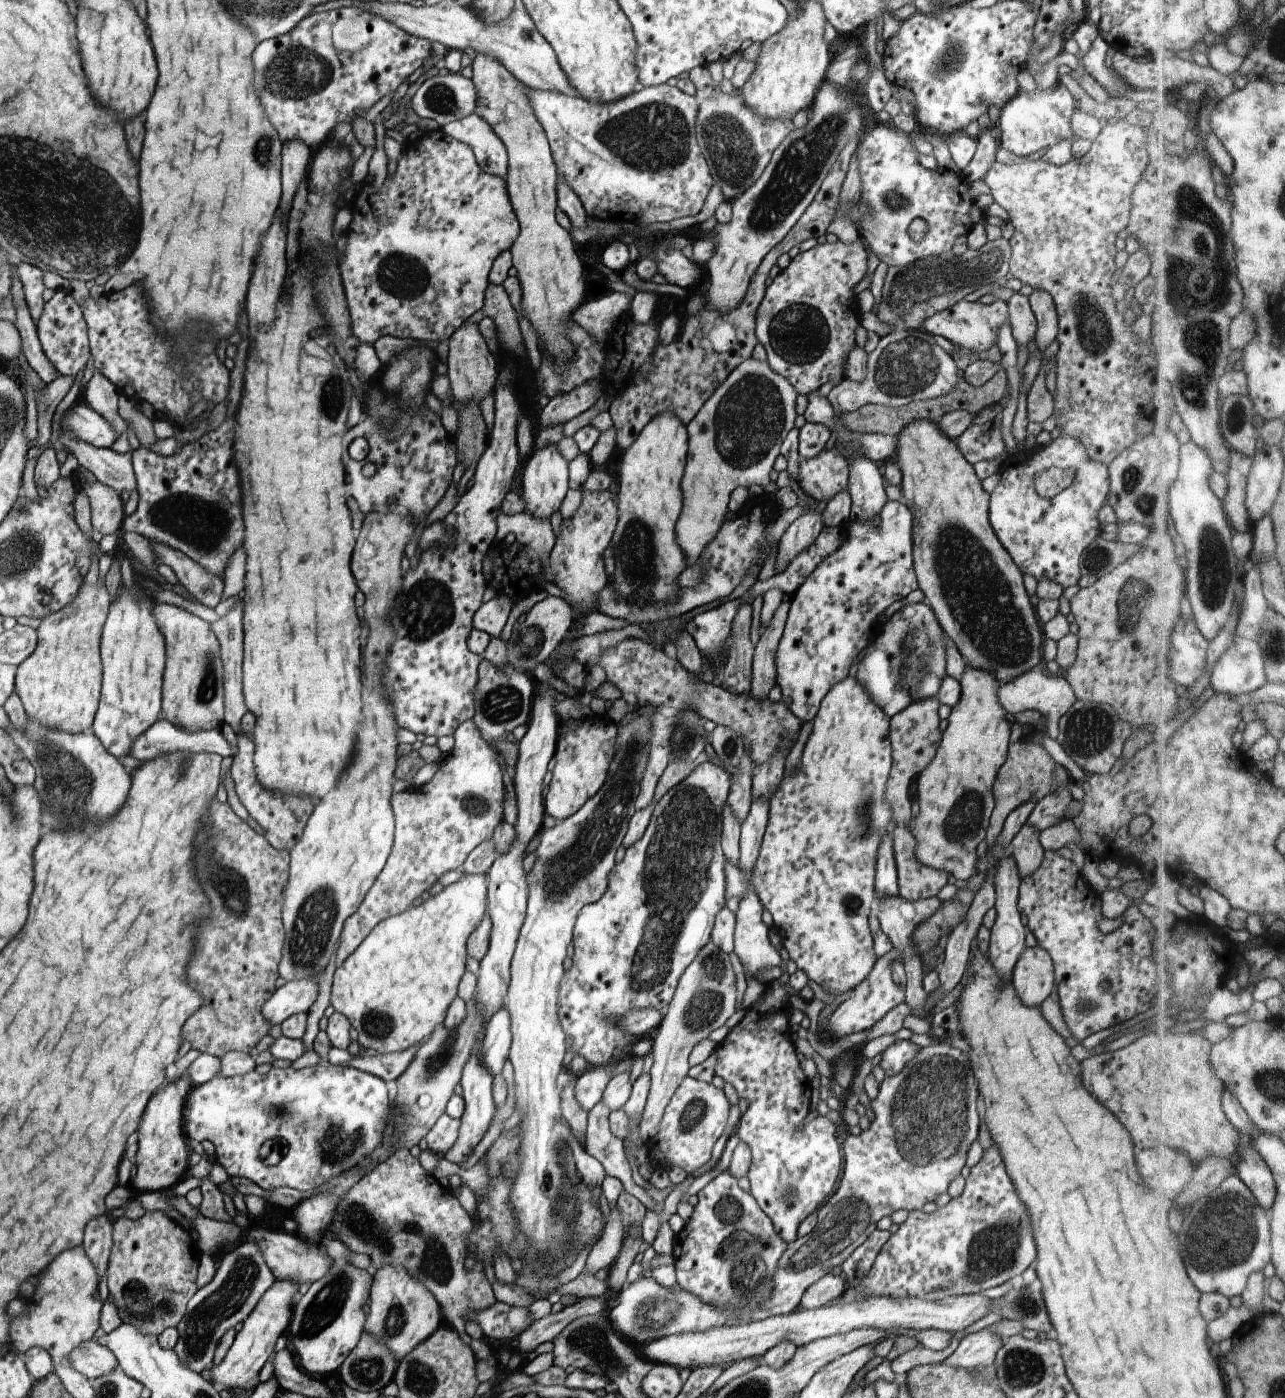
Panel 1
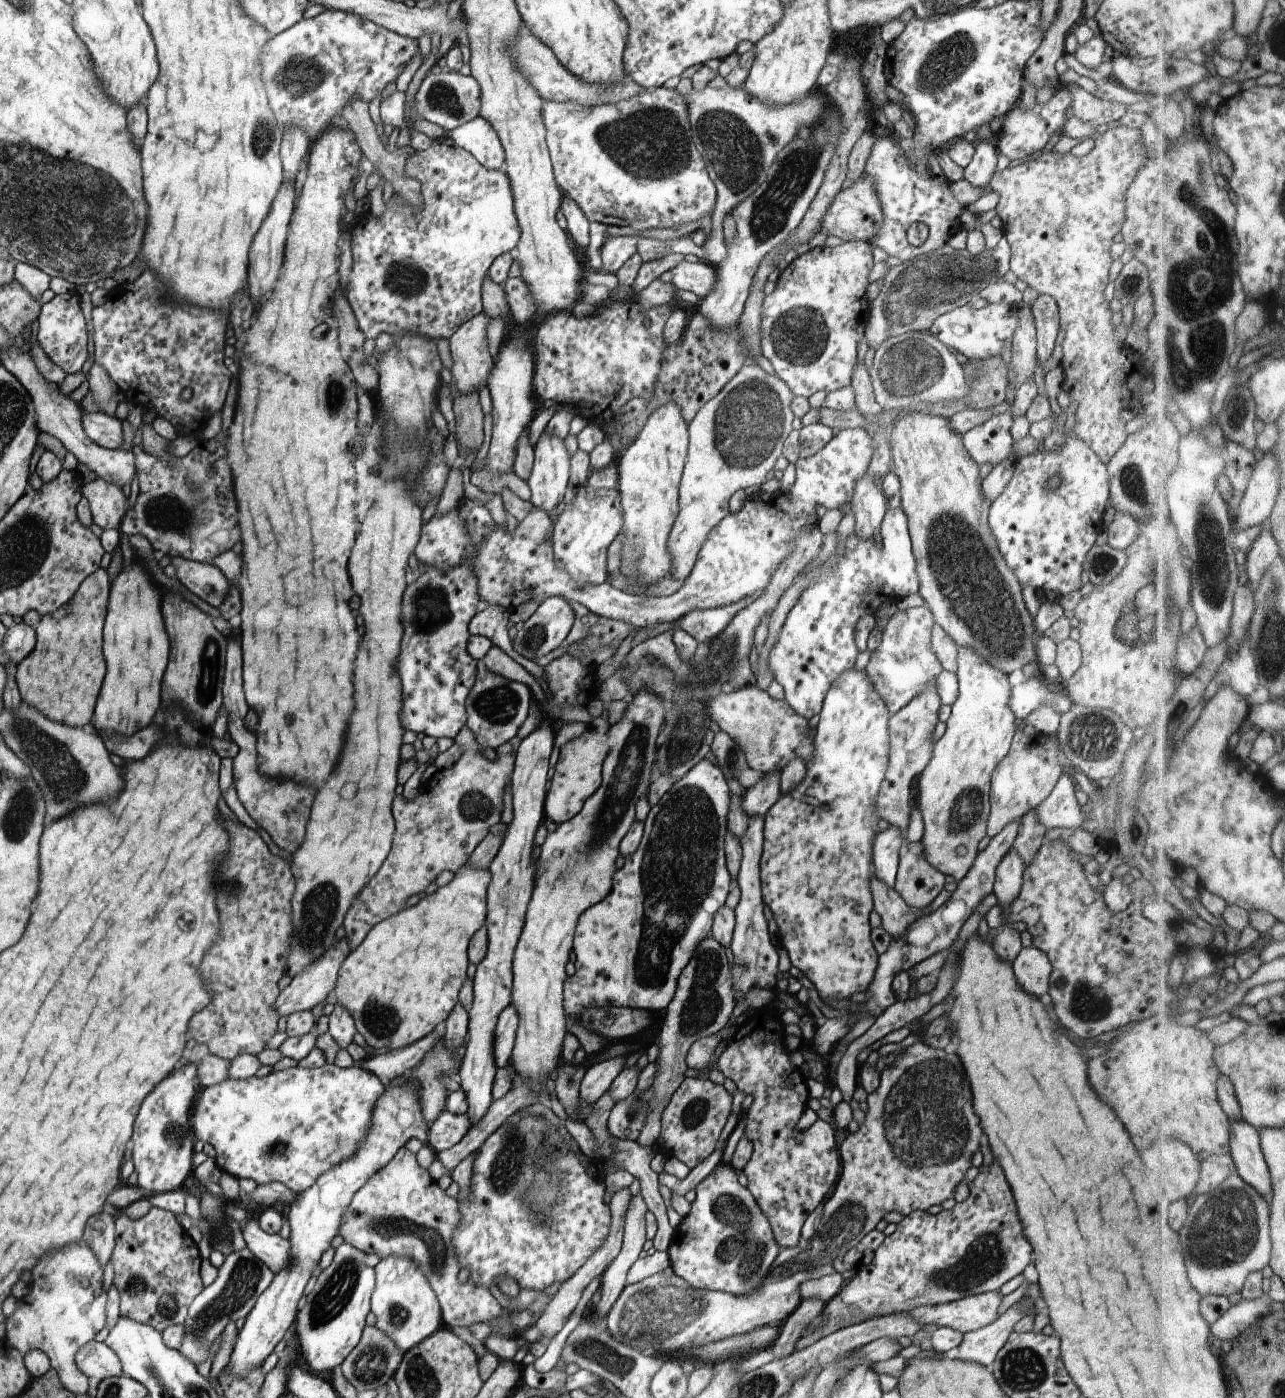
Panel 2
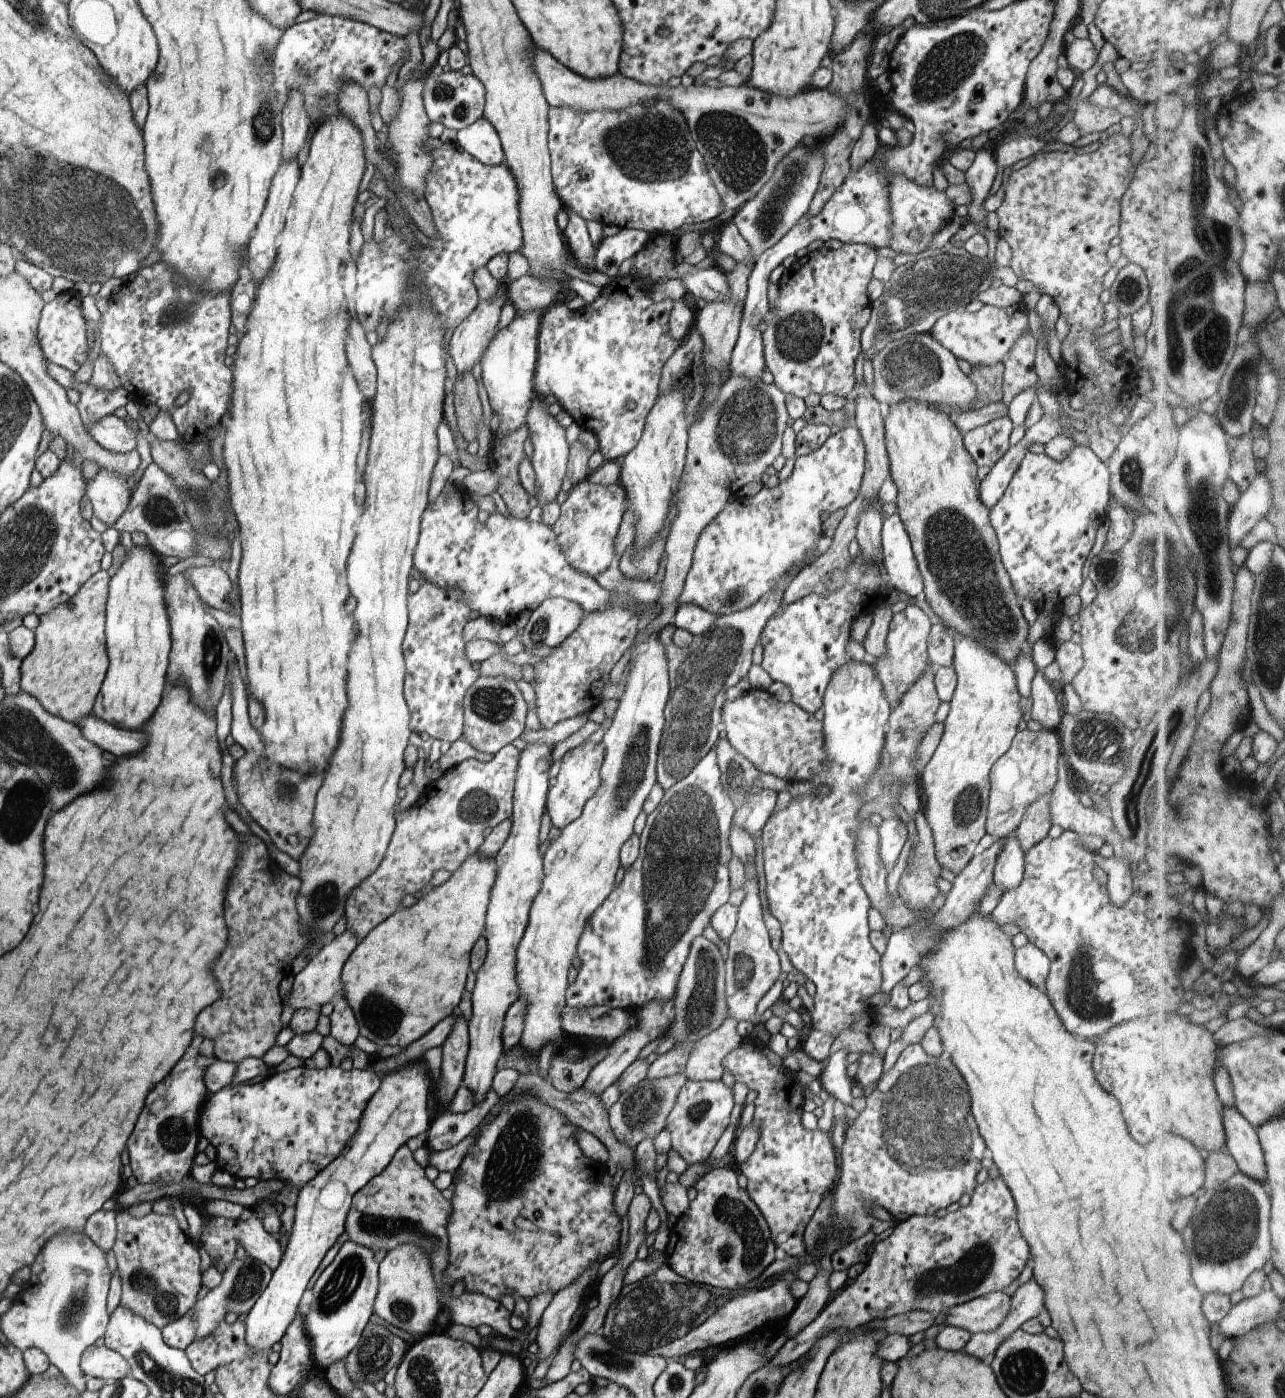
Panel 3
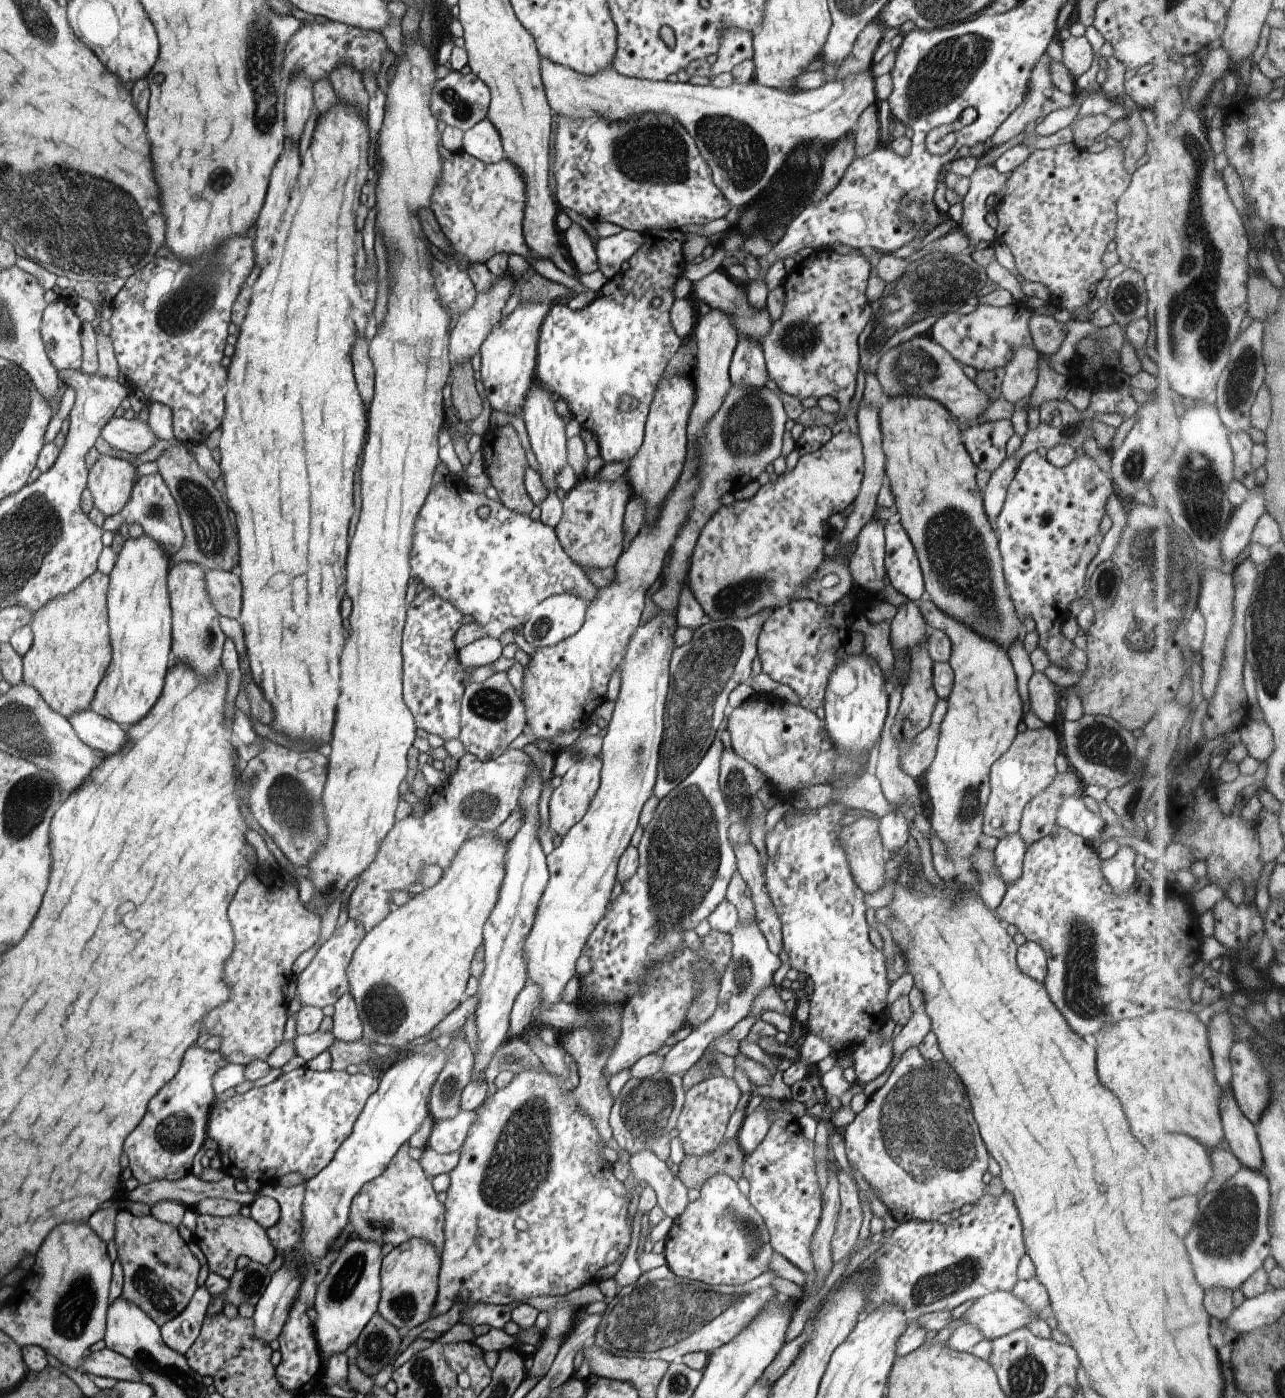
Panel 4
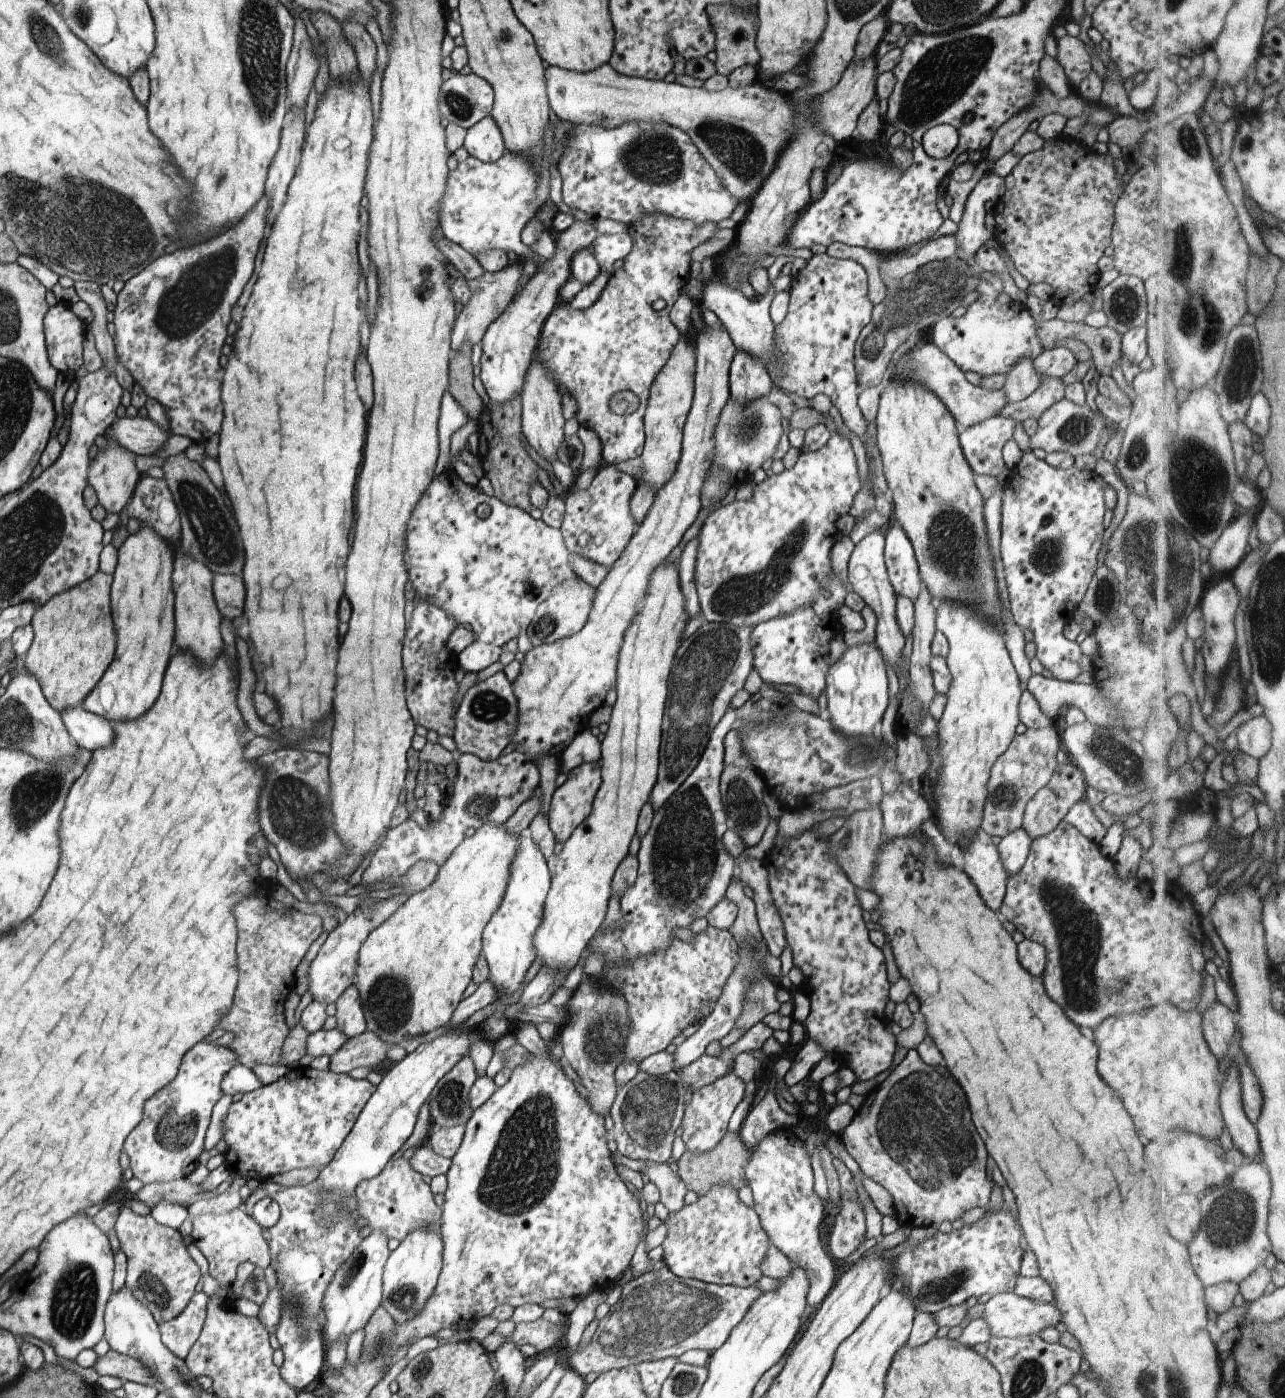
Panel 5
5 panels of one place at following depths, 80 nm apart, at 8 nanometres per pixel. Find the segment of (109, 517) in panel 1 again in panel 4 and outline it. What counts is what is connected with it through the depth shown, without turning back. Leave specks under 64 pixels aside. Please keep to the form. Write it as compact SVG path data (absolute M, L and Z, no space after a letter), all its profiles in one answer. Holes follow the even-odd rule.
M100 455L88 478L95 507L106 517L117 515L129 501L136 480L134 464L114 456Z

